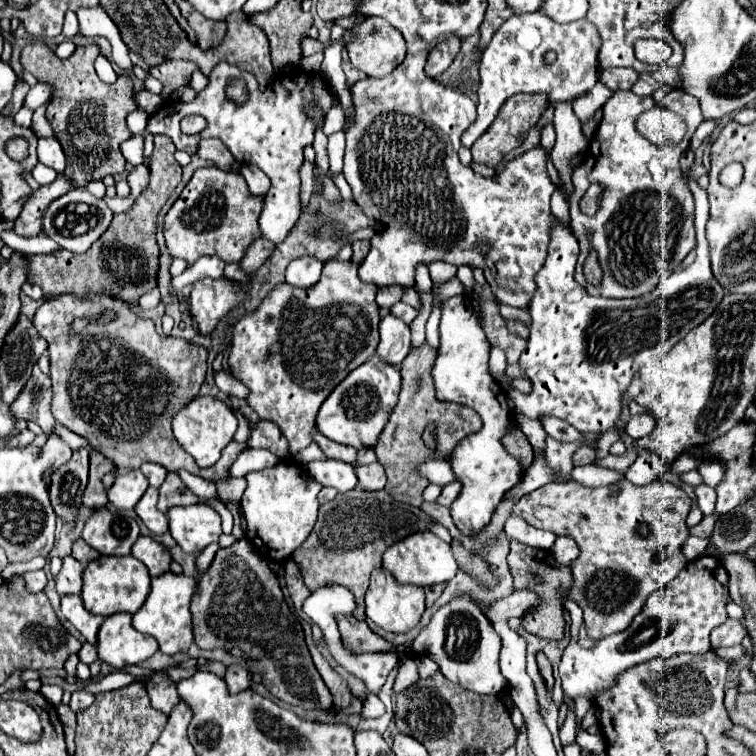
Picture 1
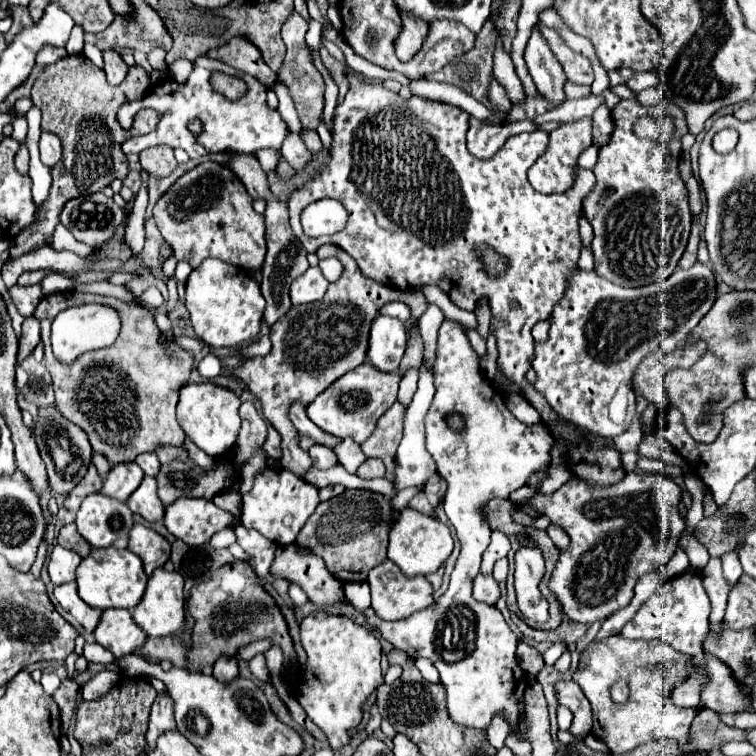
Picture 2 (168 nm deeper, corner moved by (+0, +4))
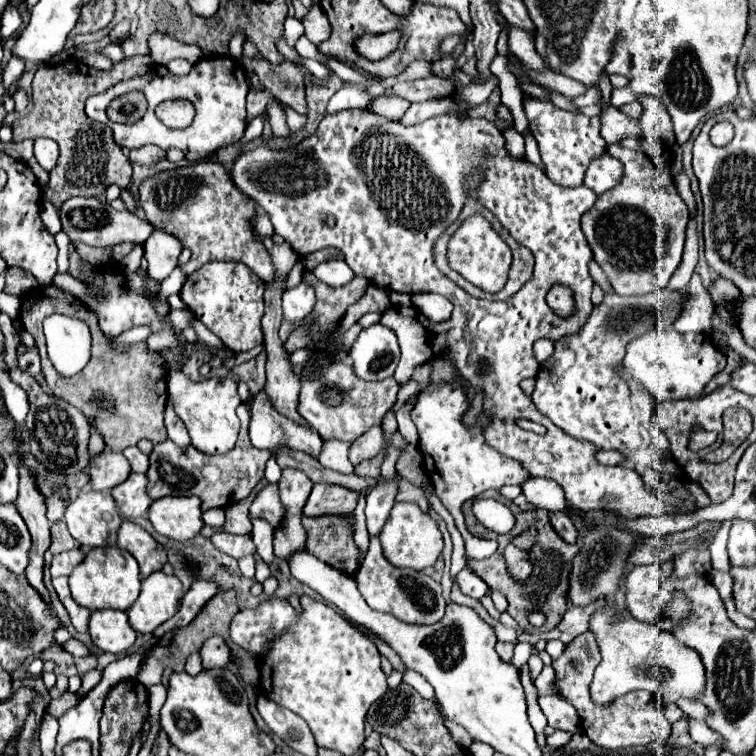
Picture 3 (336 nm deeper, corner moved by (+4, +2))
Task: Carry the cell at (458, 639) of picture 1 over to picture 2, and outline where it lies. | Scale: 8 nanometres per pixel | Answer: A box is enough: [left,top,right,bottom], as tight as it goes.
[364,319,554,739]

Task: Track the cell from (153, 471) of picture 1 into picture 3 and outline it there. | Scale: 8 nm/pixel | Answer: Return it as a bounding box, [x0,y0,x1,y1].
[124,447,148,473]

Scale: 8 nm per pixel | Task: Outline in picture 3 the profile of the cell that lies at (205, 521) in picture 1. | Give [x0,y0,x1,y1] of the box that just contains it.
[150,497,204,541]

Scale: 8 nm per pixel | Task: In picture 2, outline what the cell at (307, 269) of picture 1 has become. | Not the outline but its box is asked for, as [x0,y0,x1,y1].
[290,267,328,305]

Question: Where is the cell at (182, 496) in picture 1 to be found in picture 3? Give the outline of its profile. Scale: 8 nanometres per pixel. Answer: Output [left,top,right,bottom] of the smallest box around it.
[146,403,270,511]

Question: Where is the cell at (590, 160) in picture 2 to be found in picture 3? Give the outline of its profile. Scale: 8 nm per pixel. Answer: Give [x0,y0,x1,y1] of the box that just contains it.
[584,153,624,195]

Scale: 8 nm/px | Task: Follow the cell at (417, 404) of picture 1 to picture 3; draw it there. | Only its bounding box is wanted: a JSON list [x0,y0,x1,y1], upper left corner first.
[350,427,384,465]

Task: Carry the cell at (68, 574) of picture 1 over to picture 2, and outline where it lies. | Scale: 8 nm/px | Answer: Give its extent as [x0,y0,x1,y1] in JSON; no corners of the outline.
[48,545,82,585]

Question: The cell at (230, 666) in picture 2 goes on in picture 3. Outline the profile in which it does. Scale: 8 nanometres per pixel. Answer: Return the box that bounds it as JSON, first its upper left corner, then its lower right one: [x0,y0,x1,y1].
[200,637,230,669]

